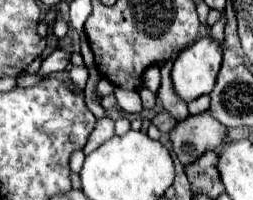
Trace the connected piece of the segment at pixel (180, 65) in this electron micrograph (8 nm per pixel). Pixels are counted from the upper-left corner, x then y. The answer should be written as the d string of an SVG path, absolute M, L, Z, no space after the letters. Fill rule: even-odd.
M211 36L199 38L193 46L181 50L173 62L173 86L175 92L185 100L195 100L203 94L211 94L215 78L221 66L223 48L219 42L213 42Z

